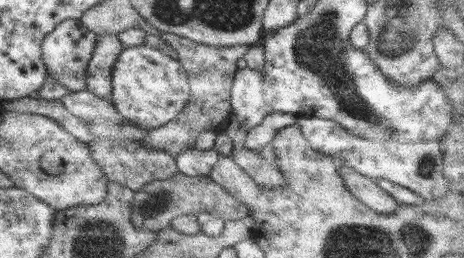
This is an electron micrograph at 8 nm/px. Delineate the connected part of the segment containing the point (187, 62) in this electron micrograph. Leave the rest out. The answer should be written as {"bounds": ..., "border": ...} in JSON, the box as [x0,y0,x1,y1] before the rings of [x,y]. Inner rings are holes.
{"bounds":[141,32,249,160],"border":[[[161,32],[160,37],[177,51],[177,60],[182,64],[182,68],[186,69],[190,85],[190,101],[174,121],[170,120],[170,123],[165,123],[156,129],[145,130],[141,145],[151,149],[165,149],[165,152],[176,160],[180,153],[195,147],[196,138],[203,131],[221,132],[225,128],[223,124],[225,117],[232,116],[233,113],[230,96],[232,82],[238,69],[236,62],[243,58],[249,46],[240,44],[216,47],[164,32]]]}

